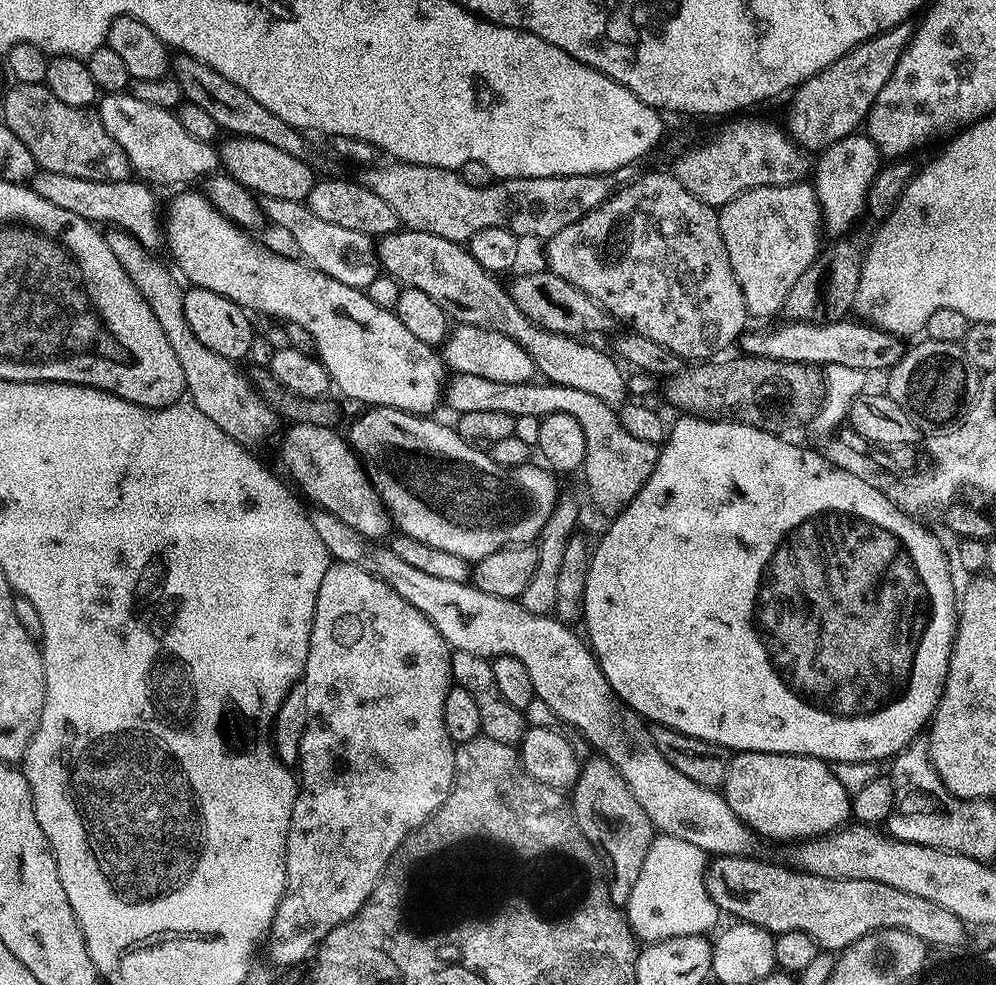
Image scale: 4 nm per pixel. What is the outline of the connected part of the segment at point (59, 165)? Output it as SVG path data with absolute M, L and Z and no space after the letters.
M13 83L11 87L4 98L2 120L25 143L37 167L87 181L122 181L131 177L125 151L110 138L93 111L59 101L44 83Z

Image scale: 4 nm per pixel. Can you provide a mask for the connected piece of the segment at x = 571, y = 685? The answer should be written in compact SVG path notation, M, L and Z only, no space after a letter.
M316 510L311 513L310 519L314 522L314 534L322 538L324 551L332 555L333 561L338 564L349 564L358 566L358 570L366 570L374 578L386 582L394 594L406 598L414 610L422 610L426 618L442 634L442 638L448 643L449 649L466 654L478 654L495 658L497 656L513 656L526 666L526 671L530 674L530 682L534 682L536 700L544 703L554 715L560 720L565 720L572 728L577 728L584 735L584 740L593 748L593 753L599 754L603 759L608 760L626 778L630 786L630 794L638 798L638 806L646 810L646 818L650 818L653 829L657 833L674 838L682 838L682 842L690 842L698 846L705 854L717 856L747 856L753 851L753 833L749 830L744 821L739 820L730 810L730 806L724 801L723 795L717 789L707 788L682 774L682 770L674 770L670 762L658 750L658 746L652 737L652 728L646 723L643 716L626 706L614 694L610 682L606 682L606 674L602 674L600 663L596 660L596 655L591 647L583 639L580 640L571 632L569 625L555 615L534 614L526 610L526 606L520 604L519 599L507 600L498 598L494 594L486 594L478 590L476 585L469 582L449 582L447 578L433 578L431 574L418 570L415 566L410 566L398 554L394 554L392 548L382 542L367 540L354 526L346 526L342 518L323 510Z

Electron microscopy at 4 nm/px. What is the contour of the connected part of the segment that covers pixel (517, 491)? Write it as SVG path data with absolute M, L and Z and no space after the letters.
M375 406L361 412L364 413L346 431L346 439L360 457L391 523L395 527L397 524L403 535L469 562L486 558L486 554L494 554L494 550L507 544L530 544L539 537L558 499L557 477L547 467L535 468L532 462L521 468L498 466L483 447L468 444L451 423L439 424L432 420L436 418Z

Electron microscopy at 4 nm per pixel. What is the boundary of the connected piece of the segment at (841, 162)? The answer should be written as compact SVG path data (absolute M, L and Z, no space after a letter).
M853 134L835 140L831 146L823 149L814 160L814 187L816 196L820 199L820 211L825 225L828 224L840 234L847 224L855 222L856 218L865 211L868 203L868 188L877 172L882 167L880 151L876 144L866 134Z

